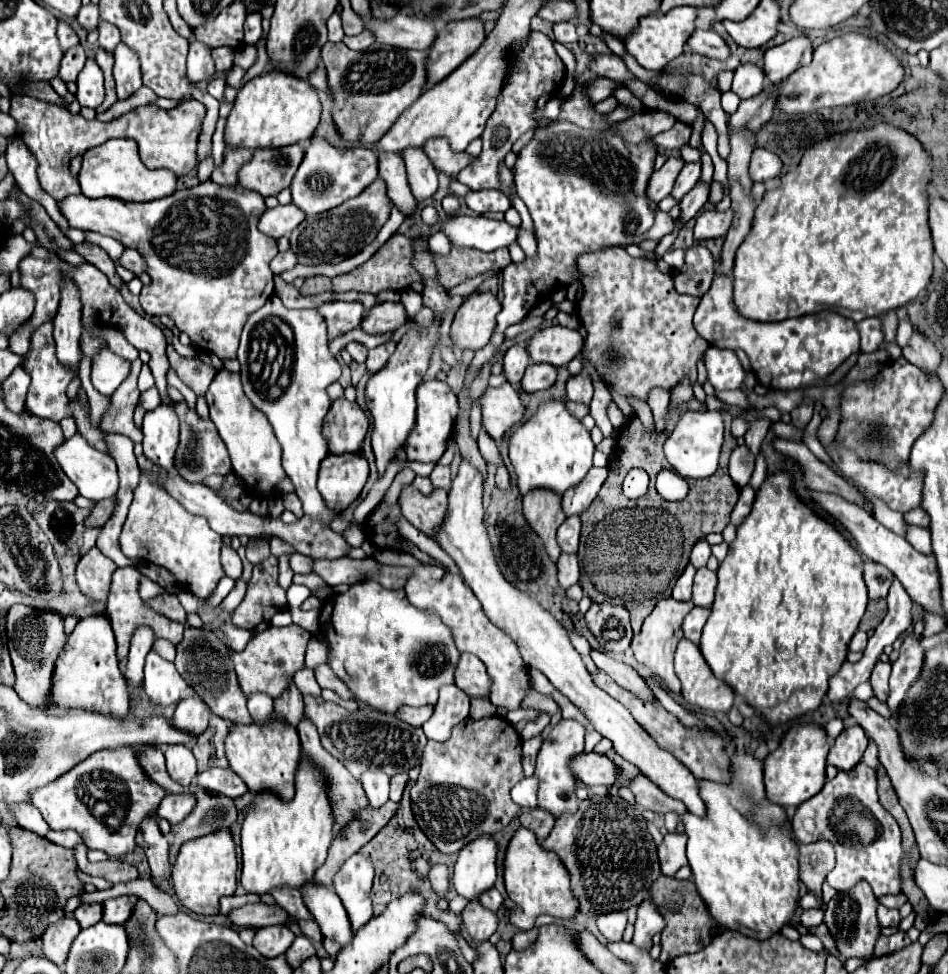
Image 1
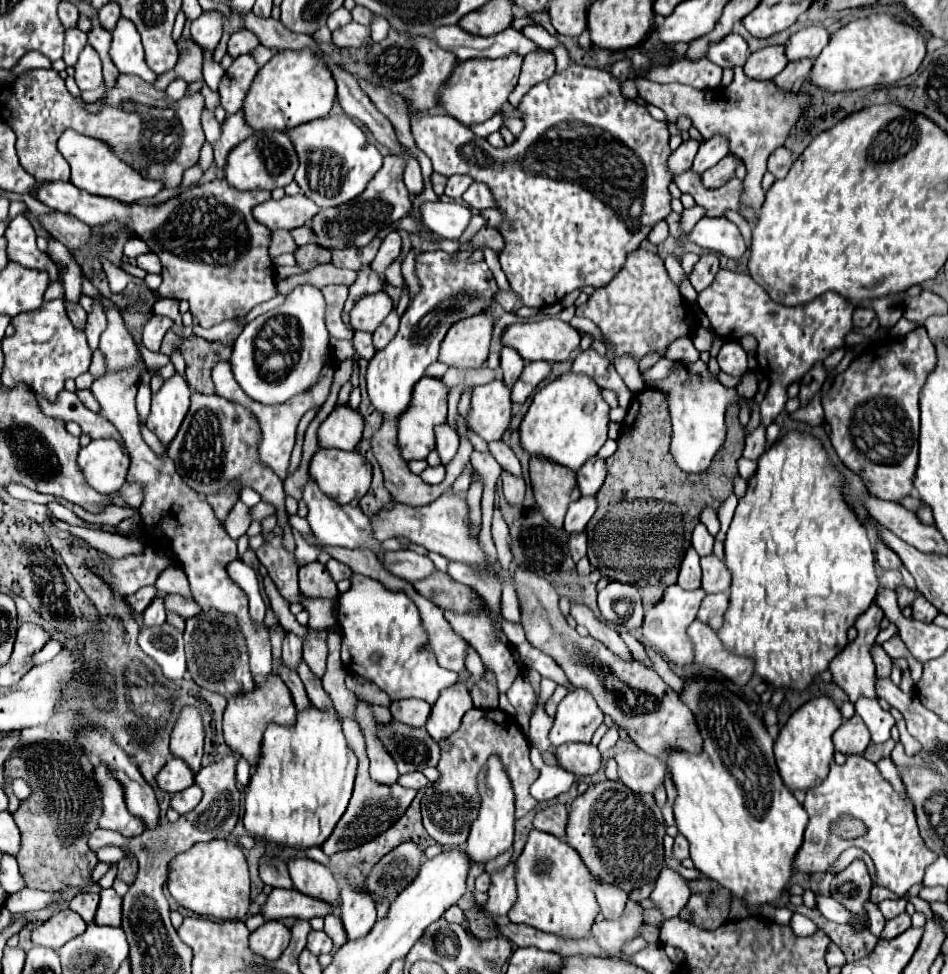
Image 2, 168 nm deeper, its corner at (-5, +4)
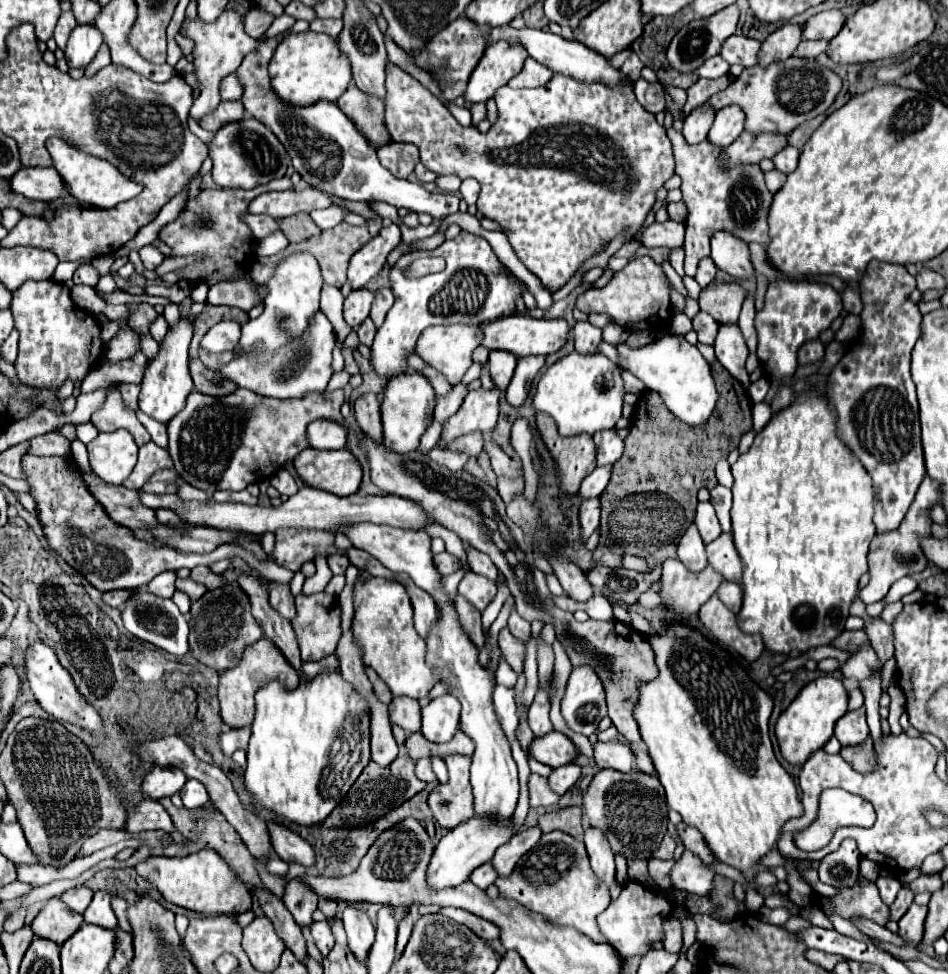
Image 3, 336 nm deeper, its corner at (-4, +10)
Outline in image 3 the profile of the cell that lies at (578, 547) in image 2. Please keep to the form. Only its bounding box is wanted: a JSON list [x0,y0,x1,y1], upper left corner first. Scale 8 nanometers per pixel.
[579,499,599,541]

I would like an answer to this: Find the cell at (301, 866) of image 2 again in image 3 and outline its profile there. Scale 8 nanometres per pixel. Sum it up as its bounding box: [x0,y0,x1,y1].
[269,823,315,867]

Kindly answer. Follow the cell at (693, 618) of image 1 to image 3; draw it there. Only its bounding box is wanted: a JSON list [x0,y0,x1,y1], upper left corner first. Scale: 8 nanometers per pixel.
[715,581,741,613]

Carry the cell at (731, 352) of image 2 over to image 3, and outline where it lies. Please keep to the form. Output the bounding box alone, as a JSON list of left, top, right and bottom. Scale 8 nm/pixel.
[715,325,749,385]

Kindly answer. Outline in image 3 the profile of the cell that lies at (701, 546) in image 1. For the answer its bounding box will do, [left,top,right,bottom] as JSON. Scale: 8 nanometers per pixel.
[695,503,721,545]

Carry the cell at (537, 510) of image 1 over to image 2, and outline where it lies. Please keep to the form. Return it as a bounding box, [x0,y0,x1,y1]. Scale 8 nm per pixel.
[530,457,580,527]

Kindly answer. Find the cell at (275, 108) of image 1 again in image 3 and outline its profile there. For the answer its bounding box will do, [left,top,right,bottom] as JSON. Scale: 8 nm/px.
[269,29,351,107]

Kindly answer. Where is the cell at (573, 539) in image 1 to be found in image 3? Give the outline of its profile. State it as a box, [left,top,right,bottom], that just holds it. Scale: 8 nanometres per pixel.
[577,465,611,501]

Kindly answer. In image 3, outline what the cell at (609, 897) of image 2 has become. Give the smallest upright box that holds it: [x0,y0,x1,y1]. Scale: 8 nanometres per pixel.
[585,829,615,887]

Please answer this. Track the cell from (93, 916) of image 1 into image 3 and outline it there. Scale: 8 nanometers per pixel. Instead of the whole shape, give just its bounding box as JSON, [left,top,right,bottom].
[61,887,93,913]

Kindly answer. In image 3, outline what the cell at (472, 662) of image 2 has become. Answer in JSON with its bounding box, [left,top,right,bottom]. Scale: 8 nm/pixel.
[455,595,485,651]

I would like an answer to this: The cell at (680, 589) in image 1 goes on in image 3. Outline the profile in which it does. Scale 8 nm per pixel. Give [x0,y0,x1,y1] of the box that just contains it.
[677,525,707,573]

